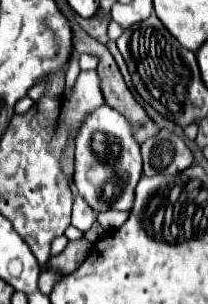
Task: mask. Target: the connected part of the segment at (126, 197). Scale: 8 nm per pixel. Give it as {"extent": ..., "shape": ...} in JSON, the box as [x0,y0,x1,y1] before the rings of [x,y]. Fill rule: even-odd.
{"extent":[73,105,143,213],"shape":[[[109,105],[93,111],[83,123],[77,141],[75,141],[75,177],[73,183],[79,195],[99,213],[107,209],[131,211],[135,185],[143,175],[141,151],[137,141],[131,135],[131,125],[119,111]],[[83,145],[101,145],[83,153]]]}

